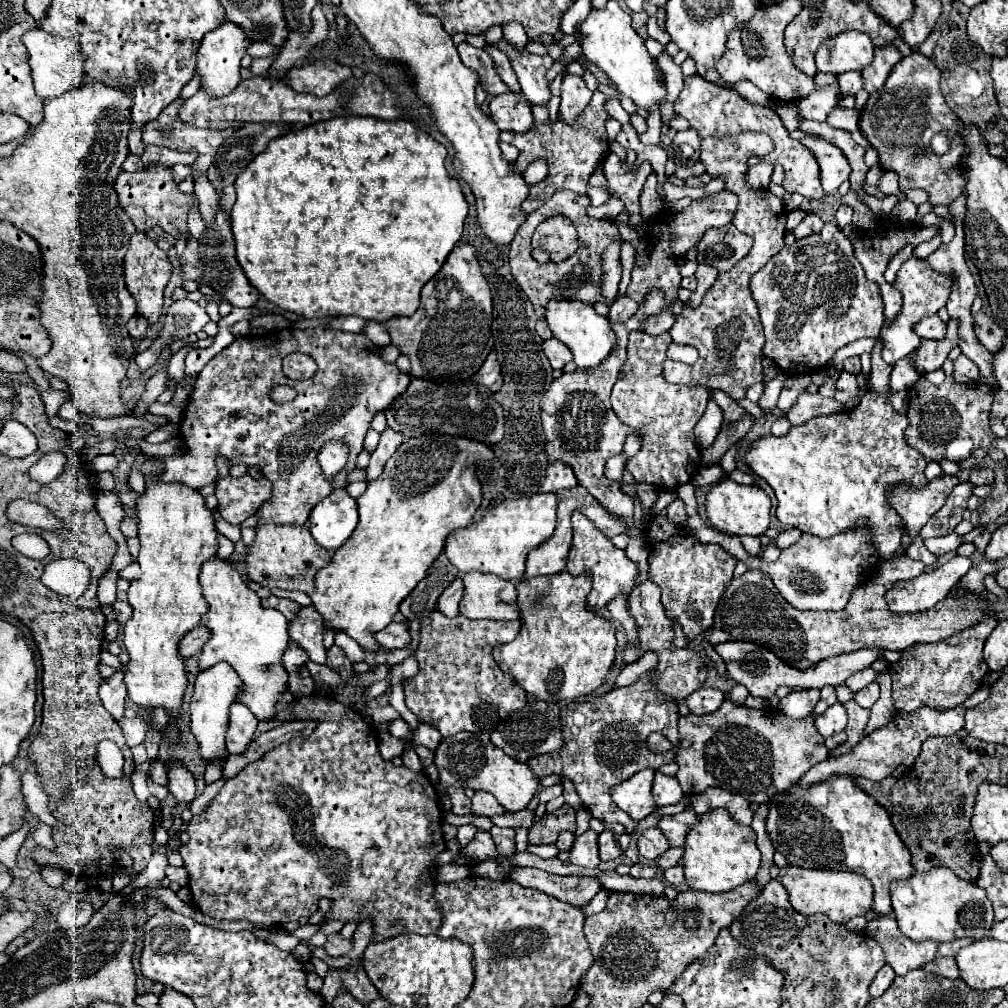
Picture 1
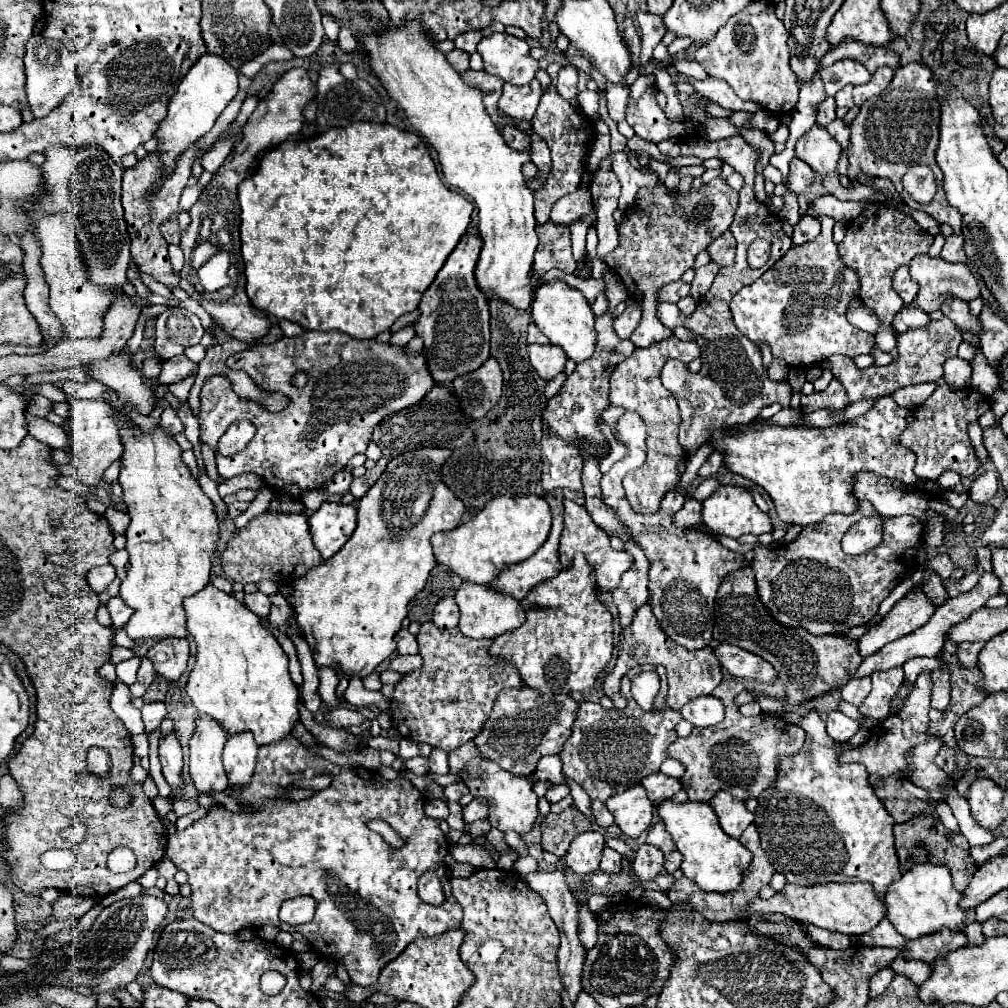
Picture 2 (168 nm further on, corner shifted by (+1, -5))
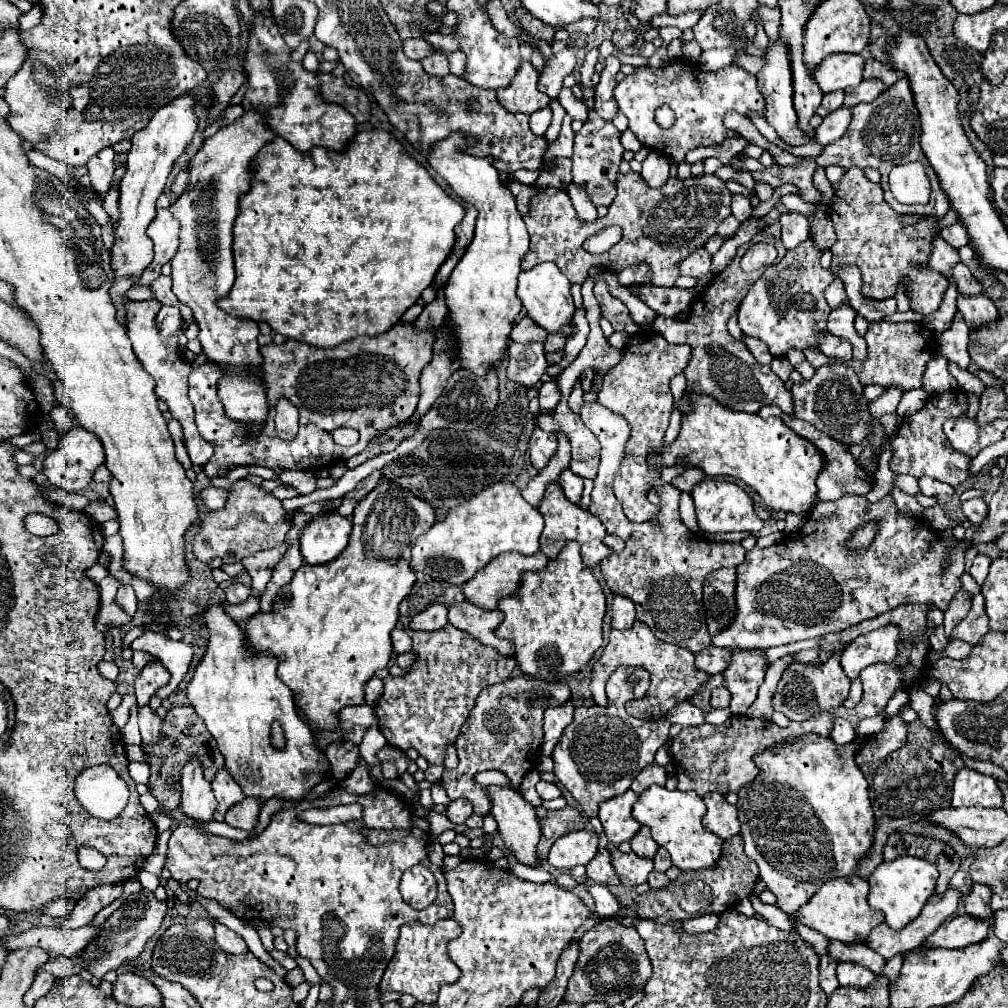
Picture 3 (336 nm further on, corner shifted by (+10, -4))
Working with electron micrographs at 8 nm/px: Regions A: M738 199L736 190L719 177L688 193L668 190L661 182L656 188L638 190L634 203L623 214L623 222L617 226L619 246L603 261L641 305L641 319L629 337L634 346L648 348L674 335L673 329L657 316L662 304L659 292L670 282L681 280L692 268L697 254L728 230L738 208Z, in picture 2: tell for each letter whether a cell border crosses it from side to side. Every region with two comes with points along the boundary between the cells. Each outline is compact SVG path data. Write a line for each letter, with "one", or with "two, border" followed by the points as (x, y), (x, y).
A: one

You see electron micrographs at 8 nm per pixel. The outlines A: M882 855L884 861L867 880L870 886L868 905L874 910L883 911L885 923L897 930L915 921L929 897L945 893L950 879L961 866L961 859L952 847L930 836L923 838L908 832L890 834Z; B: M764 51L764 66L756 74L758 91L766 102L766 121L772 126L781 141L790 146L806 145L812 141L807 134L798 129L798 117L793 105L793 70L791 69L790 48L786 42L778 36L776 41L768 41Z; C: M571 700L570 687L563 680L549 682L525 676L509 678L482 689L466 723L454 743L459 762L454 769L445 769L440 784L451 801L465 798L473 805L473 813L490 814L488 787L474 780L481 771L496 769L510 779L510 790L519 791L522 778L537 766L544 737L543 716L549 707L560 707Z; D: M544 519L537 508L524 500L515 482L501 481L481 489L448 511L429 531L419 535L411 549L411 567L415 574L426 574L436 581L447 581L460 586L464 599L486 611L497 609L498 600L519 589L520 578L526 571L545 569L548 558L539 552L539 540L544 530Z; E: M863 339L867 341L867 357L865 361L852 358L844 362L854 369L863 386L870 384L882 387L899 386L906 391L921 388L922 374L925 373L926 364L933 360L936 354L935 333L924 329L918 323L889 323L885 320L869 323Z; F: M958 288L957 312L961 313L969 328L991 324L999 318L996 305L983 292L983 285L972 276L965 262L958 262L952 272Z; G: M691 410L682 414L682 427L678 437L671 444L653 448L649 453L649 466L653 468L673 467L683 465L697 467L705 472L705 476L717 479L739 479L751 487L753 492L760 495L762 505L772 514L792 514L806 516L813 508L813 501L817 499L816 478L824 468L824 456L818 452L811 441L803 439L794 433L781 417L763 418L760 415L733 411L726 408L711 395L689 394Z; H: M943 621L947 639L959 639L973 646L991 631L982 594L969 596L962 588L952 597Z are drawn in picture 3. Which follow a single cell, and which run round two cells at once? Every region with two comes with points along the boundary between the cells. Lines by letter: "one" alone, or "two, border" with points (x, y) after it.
A: two, border (884, 861), (892, 860), (904, 854), (928, 860), (938, 872), (934, 887), (935, 893)
B: one
C: one
D: two, border (538, 552), (528, 555), (516, 551), (500, 553), (460, 586)
E: one
F: two, border (958, 292), (967, 295), (983, 292)
G: one
H: two, border (972, 596), (969, 610), (950, 633), (951, 639)

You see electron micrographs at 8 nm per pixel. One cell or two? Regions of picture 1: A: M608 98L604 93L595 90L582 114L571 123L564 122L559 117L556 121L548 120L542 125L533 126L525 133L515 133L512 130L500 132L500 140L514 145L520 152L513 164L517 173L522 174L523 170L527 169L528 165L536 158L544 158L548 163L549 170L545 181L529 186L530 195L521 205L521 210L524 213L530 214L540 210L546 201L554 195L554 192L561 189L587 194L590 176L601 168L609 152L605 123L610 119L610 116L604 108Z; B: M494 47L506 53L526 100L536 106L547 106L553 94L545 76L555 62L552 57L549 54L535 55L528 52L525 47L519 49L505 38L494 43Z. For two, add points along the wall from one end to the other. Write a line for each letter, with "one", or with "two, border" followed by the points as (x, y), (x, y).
A: one
B: one

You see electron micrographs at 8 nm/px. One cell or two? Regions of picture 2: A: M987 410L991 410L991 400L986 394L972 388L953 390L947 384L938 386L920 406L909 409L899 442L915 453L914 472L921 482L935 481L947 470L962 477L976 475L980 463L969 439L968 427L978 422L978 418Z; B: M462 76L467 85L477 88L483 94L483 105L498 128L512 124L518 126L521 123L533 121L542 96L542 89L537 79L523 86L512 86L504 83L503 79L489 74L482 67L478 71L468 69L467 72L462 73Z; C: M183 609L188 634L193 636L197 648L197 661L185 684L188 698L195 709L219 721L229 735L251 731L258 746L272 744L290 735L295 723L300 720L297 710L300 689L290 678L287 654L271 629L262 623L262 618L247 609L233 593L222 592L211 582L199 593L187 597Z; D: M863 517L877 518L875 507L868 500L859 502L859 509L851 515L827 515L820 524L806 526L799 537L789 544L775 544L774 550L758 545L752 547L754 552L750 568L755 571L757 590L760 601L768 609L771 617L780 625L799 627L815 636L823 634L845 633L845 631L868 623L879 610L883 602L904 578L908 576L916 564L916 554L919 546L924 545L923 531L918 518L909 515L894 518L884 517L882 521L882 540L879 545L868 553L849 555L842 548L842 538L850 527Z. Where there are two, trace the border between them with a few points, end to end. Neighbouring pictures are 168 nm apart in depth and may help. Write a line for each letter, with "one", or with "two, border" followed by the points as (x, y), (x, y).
A: one
B: two, border (503, 82), (496, 109), (513, 123)
C: one
D: one

